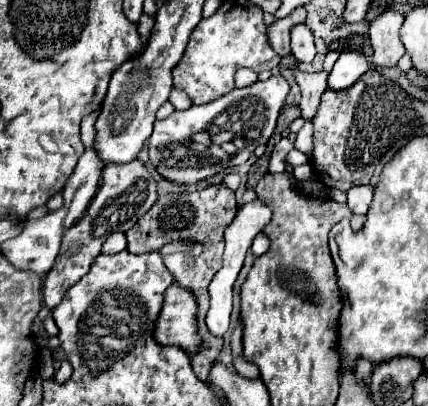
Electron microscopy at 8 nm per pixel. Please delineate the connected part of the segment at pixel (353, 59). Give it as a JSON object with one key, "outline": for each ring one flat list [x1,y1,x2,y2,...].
{"outline":[[344,50,330,72,328,88,344,90,352,86,366,70,368,70,368,58,364,54,354,52,354,50]]}

